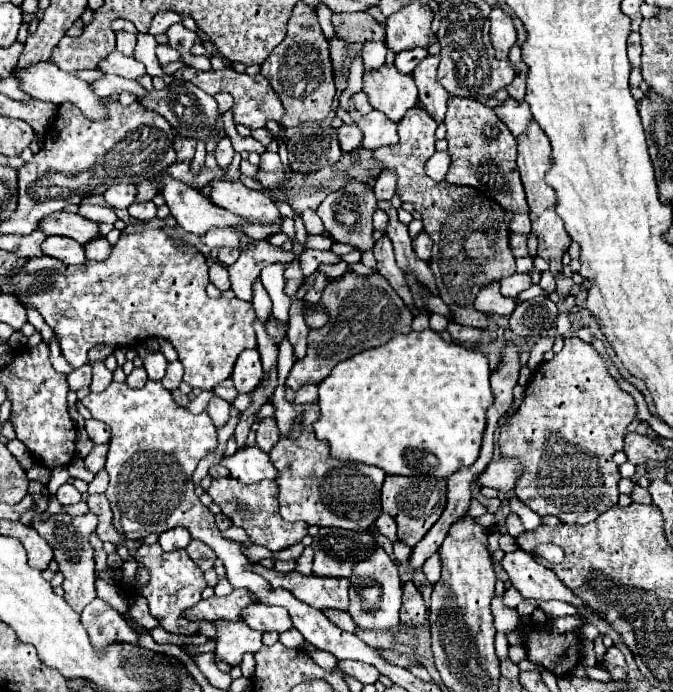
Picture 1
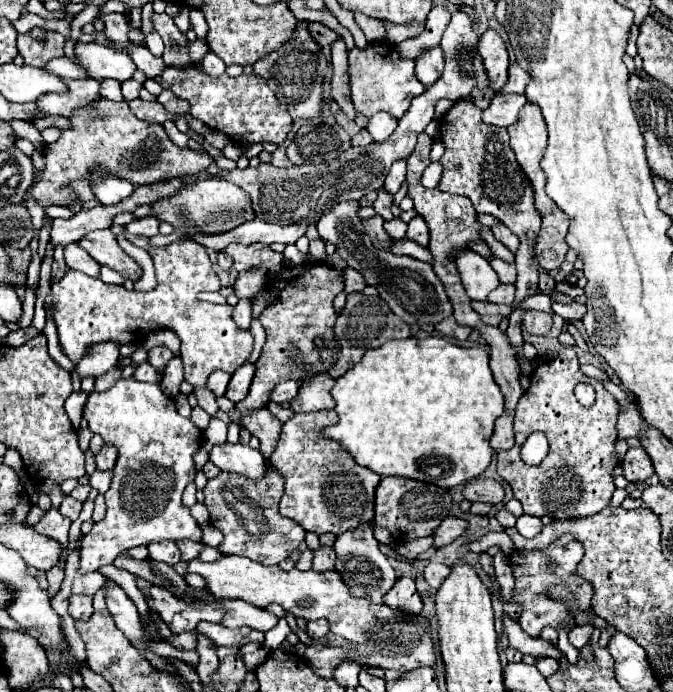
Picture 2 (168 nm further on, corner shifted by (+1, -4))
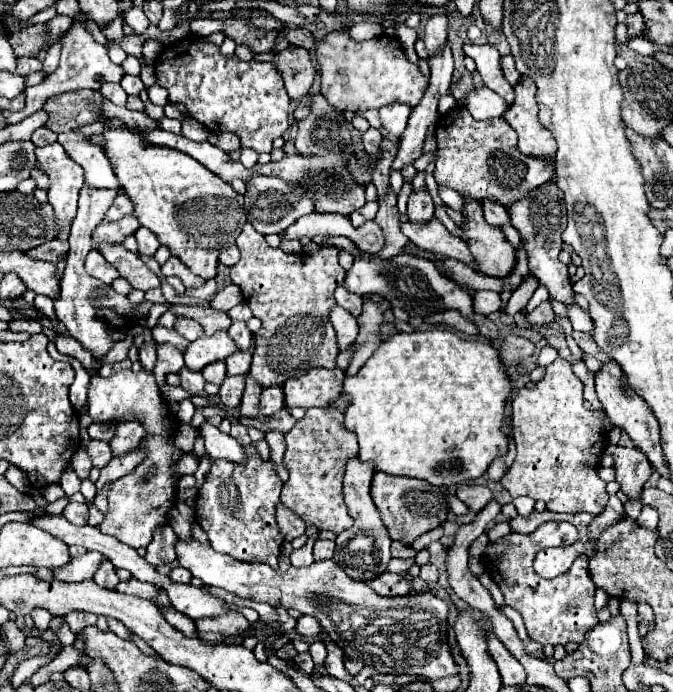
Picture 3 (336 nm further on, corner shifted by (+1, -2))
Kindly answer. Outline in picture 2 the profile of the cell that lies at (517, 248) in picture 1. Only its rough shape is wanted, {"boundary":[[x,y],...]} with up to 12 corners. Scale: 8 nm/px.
{"boundary":[[505,224],[493,226],[491,232],[503,246],[517,252],[517,238]]}

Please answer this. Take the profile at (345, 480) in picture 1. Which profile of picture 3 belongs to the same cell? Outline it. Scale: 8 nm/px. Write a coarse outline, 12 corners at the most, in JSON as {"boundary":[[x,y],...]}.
{"boundary":[[309,408],[285,434],[281,502],[343,532],[345,462],[357,438],[335,408]]}

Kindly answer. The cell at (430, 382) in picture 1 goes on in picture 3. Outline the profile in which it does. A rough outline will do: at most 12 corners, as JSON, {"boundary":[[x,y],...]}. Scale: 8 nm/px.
{"boundary":[[395,334],[345,426],[377,472],[455,486],[507,454],[491,344]]}

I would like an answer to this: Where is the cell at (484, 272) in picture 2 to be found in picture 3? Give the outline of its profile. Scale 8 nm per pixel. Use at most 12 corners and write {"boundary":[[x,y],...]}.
{"boundary":[[439,220],[405,222],[401,232],[419,248],[475,268],[467,244]]}

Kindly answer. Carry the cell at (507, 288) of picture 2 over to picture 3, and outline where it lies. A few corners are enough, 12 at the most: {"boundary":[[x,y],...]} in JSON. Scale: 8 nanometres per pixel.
{"boundary":[[475,292],[473,310],[489,316],[501,308],[495,292]]}

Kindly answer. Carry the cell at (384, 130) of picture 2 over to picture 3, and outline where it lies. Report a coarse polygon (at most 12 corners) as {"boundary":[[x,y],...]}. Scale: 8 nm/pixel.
{"boundary":[[387,104],[379,108],[383,126],[401,136],[411,106]]}

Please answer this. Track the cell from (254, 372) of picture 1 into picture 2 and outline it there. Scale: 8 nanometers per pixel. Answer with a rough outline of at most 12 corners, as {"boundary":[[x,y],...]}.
{"boundary":[[245,362],[231,376],[225,396],[235,404],[249,394],[255,364]]}

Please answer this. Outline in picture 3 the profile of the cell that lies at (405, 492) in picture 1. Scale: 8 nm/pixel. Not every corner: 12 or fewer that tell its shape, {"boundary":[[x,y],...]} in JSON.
{"boundary":[[375,472],[371,498],[405,546],[447,520],[443,490]]}

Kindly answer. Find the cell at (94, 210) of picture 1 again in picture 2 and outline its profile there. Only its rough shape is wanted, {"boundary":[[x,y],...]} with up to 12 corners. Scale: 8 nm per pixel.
{"boundary":[[47,206],[52,219],[70,219],[75,213],[66,206]]}

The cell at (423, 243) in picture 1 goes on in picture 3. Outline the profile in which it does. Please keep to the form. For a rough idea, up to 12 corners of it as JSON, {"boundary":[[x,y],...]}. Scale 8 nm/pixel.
{"boundary":[[427,190],[409,196],[411,222],[433,218],[433,198]]}

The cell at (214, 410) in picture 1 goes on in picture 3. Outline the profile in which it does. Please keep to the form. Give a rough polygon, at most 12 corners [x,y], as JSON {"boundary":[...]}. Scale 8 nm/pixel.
{"boundary":[[183,368],[179,372],[181,388],[199,396],[205,378],[201,372]]}

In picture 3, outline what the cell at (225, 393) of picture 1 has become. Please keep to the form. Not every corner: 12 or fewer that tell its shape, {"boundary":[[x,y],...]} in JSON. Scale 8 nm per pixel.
{"boundary":[[211,362],[201,370],[207,382],[219,386],[227,376],[225,362]]}

